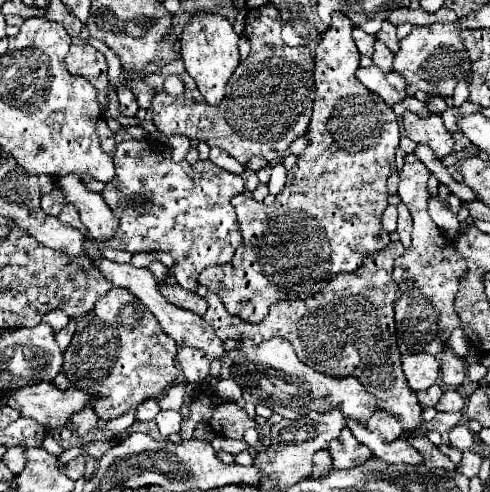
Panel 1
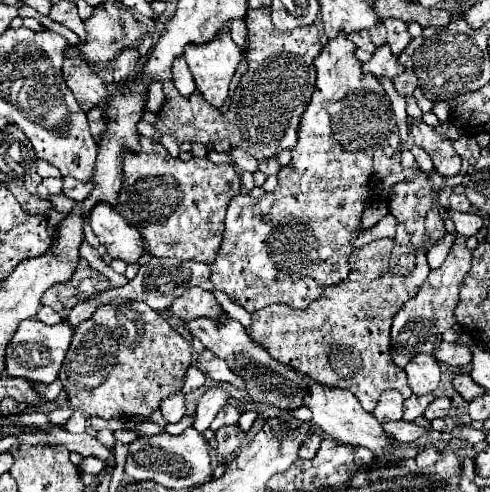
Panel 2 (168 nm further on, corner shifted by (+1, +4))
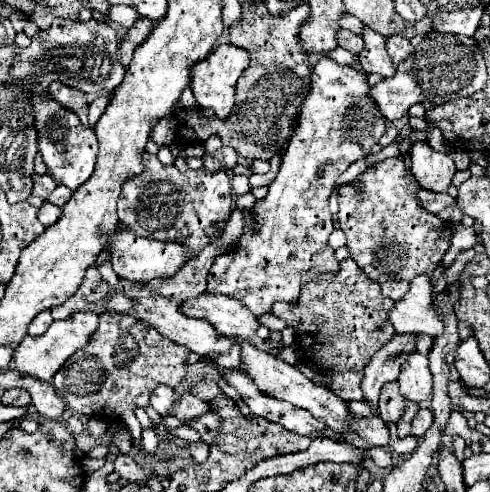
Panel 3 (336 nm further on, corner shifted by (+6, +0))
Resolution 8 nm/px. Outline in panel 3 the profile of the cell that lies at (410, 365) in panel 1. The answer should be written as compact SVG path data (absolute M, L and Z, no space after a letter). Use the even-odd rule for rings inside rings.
M412 352L398 376L400 394L412 402L426 402L432 394L432 374L428 370L428 358Z

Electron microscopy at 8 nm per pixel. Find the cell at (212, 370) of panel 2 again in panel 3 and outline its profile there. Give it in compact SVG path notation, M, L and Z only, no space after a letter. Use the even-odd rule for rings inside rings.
M238 370L226 372L224 378L228 380L228 384L232 384L240 392L242 400L248 404L248 408L254 416L266 418L270 422L278 422L286 430L292 430L302 436L324 436L326 426L324 426L324 422L320 422L320 418L314 418L312 414L308 414L308 410L296 408L296 406L276 400L272 396L260 394L244 372L238 372Z

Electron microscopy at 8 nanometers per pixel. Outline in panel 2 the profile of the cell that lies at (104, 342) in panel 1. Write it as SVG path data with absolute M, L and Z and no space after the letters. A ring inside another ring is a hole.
M115 298L109 304L101 304L89 320L75 328L71 346L59 372L59 380L69 394L71 406L89 416L99 416L103 420L121 416L149 416L151 412L159 410L161 398L175 394L183 386L183 376L193 362L193 356L191 342L173 330L159 312L149 308L145 302Z

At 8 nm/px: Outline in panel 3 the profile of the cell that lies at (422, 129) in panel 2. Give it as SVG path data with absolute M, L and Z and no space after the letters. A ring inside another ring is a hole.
M416 142L410 150L412 174L418 180L418 186L432 192L446 192L456 174L456 166L450 156L432 150L424 142Z

